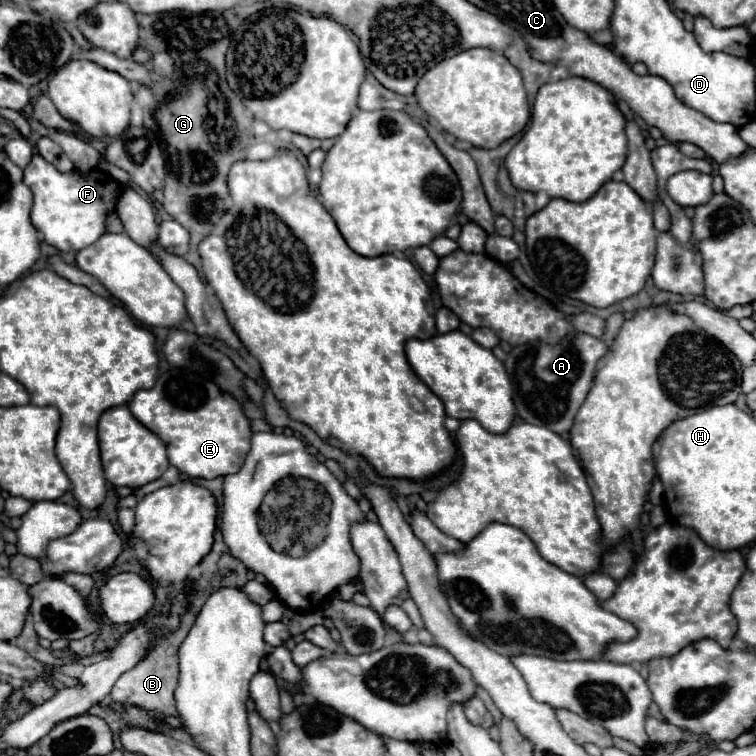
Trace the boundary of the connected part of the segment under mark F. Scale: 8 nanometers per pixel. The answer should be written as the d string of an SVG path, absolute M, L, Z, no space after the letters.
M36 154L30 160L30 164L24 168L24 182L34 192L34 206L32 206L32 212L30 212L32 224L44 236L44 240L60 252L78 252L84 246L90 246L92 242L96 242L106 232L106 228L104 228L106 218L114 210L116 200L120 196L118 182L112 180L108 174L104 174L100 170L90 170L86 174L80 174L80 172L74 170L70 174L64 174L64 172L58 172L52 164L48 164L40 154Z

